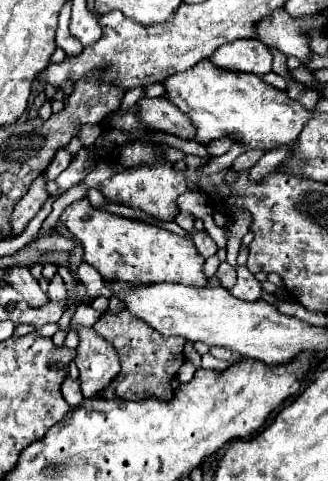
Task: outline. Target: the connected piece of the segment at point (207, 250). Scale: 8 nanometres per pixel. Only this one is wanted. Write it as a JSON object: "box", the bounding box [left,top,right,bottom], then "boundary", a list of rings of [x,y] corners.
{"box":[194,231,218,257],"boundary":[[[198,231],[194,235],[194,243],[196,243],[196,249],[202,257],[212,257],[218,251],[218,245],[212,241],[212,237],[206,231]]]}

